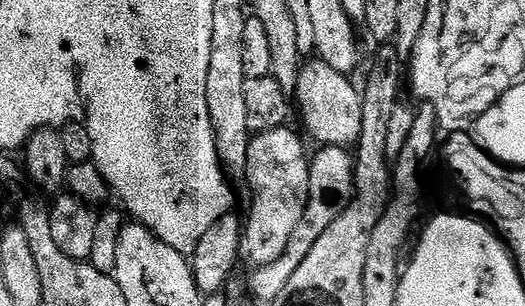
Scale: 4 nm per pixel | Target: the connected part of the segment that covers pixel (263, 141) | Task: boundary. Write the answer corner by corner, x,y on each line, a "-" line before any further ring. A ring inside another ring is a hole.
292,127
265,129
251,138
247,174
260,190
252,205
252,214
246,219
246,253
256,260
257,266
280,260
289,233
302,219
302,205
296,200
300,189
309,188
309,158
304,158
304,145

